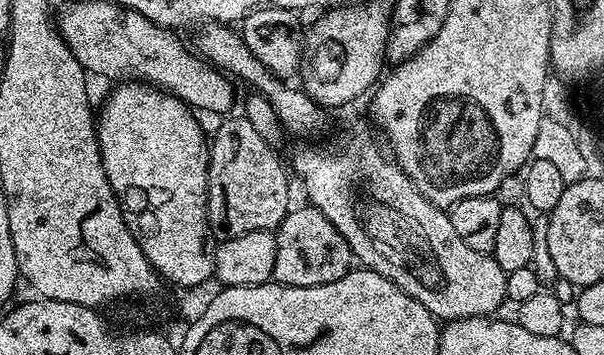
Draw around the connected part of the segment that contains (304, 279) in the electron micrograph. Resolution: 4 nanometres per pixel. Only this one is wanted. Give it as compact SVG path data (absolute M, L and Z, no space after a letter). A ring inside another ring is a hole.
M302 204L296 208L288 209L281 224L274 231L275 243L277 244L277 260L273 264L274 281L282 286L296 286L297 288L309 288L317 284L333 284L333 280L341 280L347 275L353 266L353 255L345 236L329 224L329 220L317 207L310 204Z

